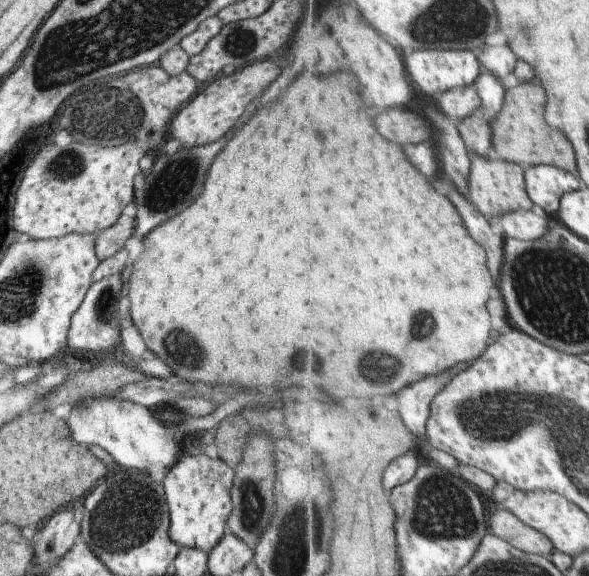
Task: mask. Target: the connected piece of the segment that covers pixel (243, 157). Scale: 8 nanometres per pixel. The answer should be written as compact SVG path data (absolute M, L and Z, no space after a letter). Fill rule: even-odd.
M343 72L343 74L333 74L333 76L329 76L329 78L317 78L315 74L313 74L313 76L301 74L301 76L287 88L287 92L283 94L283 98L281 98L277 104L273 104L273 106L261 110L261 112L259 112L255 118L251 118L239 132L233 134L232 138L227 142L227 146L221 150L221 154L219 154L219 156L215 158L215 162L212 163L209 176L206 176L207 180L205 180L207 184L205 184L205 188L203 188L203 192L201 192L201 196L198 197L198 200L194 201L194 204L191 204L191 206L183 210L178 216L167 220L163 225L153 228L151 232L142 239L143 252L139 254L137 262L125 271L125 278L127 279L127 298L129 299L131 322L135 330L137 330L139 336L143 339L145 347L149 348L153 354L157 354L159 360L163 360L167 366L169 366L169 364L175 364L175 366L179 366L179 370L181 370L181 366L183 366L183 368L195 368L197 362L199 362L199 358L201 358L201 350L199 350L197 346L193 346L193 342L197 342L201 348L205 348L205 352L207 352L209 356L215 358L217 364L221 364L221 370L219 370L219 384L235 384L235 386L239 386L239 388L243 388L243 390L255 390L255 388L259 386L259 380L261 380L261 384L265 384L265 386L273 386L273 384L277 382L277 376L281 376L281 374L285 376L285 374L293 372L291 366L293 366L293 354L295 354L295 352L307 354L307 358L313 358L313 354L315 354L315 358L319 358L319 356L317 356L317 350L321 350L321 348L345 348L345 350L347 350L347 348L351 348L353 342L355 342L355 346L361 346L365 354L381 352L381 354L389 354L389 356L393 356L393 358L401 358L403 362L407 362L409 370L417 376L417 378L411 380L411 382L423 380L425 376L441 374L441 372L445 372L445 370L449 370L449 368L459 366L459 362L465 362L465 364L467 364L467 362L474 363L484 356L489 348L491 330L496 327L496 324L491 324L491 314L489 314L489 310L487 310L487 302L489 302L489 298L491 298L491 290L495 288L495 278L493 278L488 265L488 251L473 238L472 234L469 234L469 228L465 226L465 220L463 216L459 214L459 210L457 210L455 204L453 204L447 196L439 194L439 192L435 190L435 186L433 186L433 180L427 178L421 170L417 170L417 166L413 166L409 158L405 158L405 154L403 154L405 148L401 148L401 146L395 144L395 142L385 140L385 138L375 130L373 118L371 118L367 112L363 112L363 110L365 110L365 106L363 106L363 98L361 98L361 92L359 92L359 80L357 80L355 74ZM171 332L183 332L183 334L187 334L189 338L185 338L185 340L187 340L185 346L183 346L183 342L181 342L181 346L163 346L163 340L165 340Z

